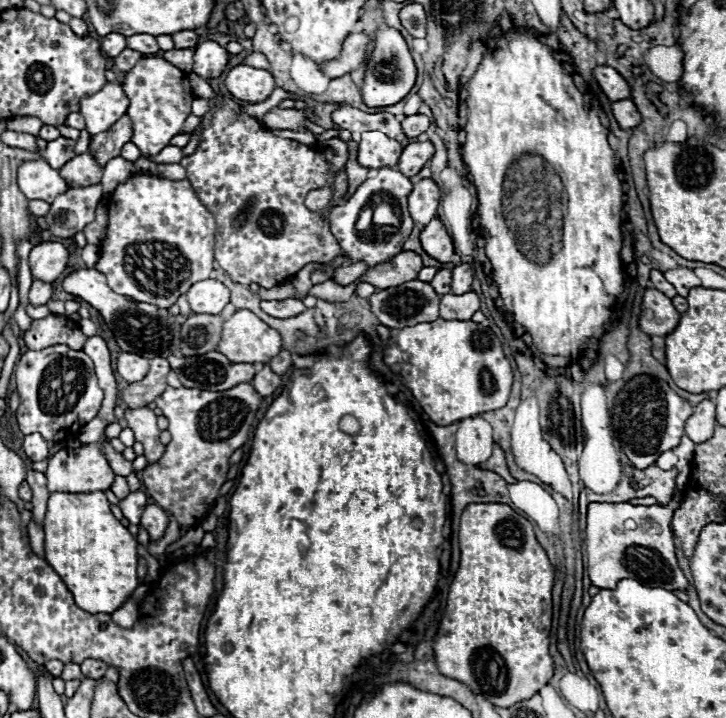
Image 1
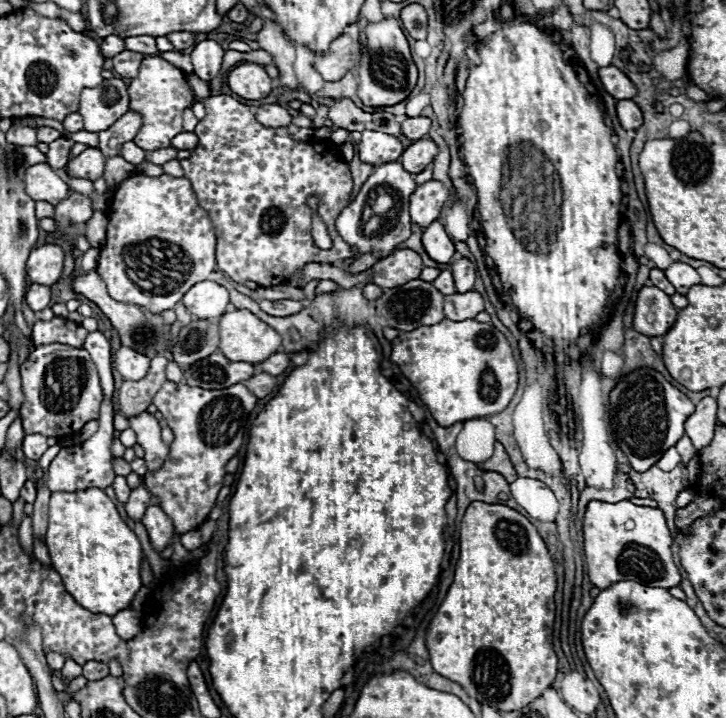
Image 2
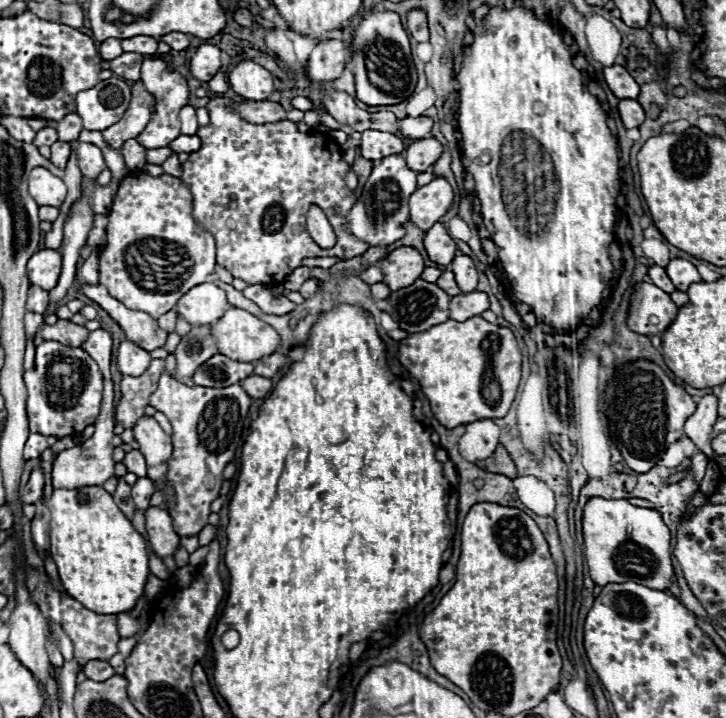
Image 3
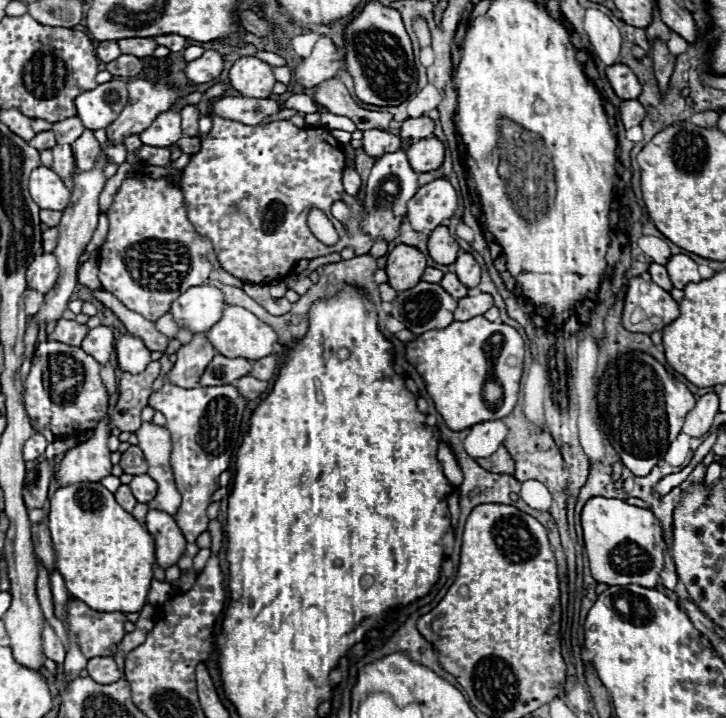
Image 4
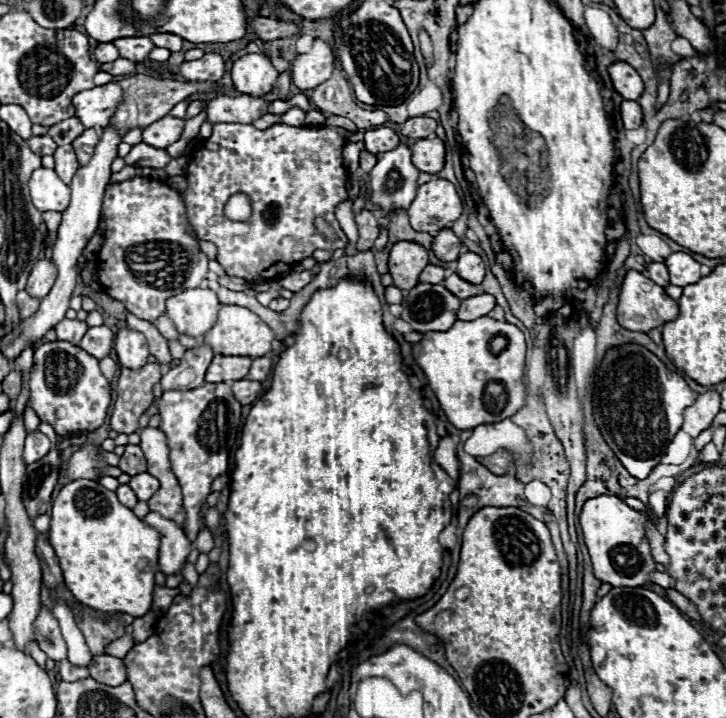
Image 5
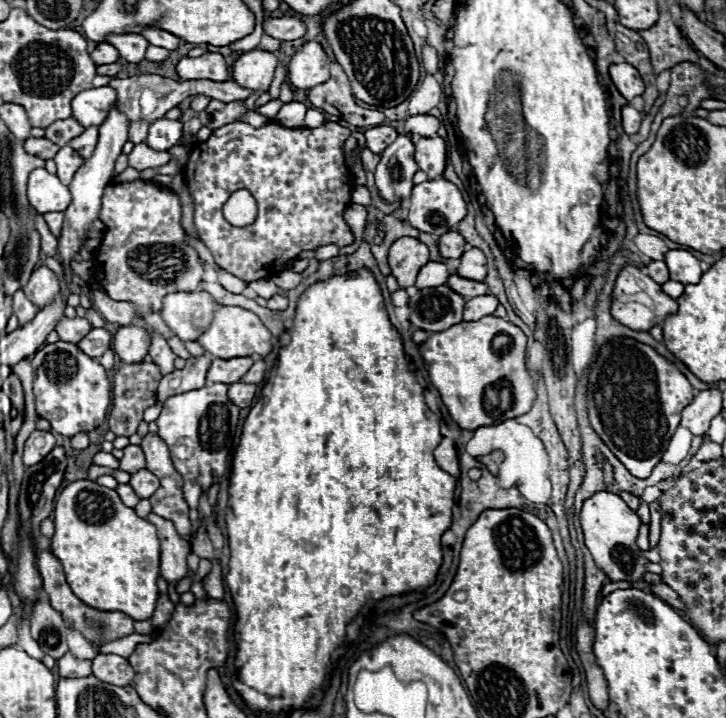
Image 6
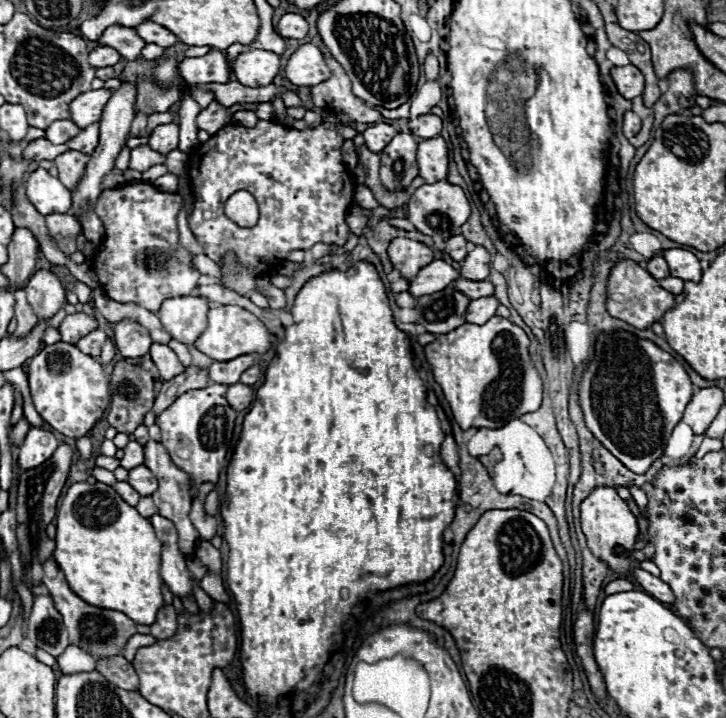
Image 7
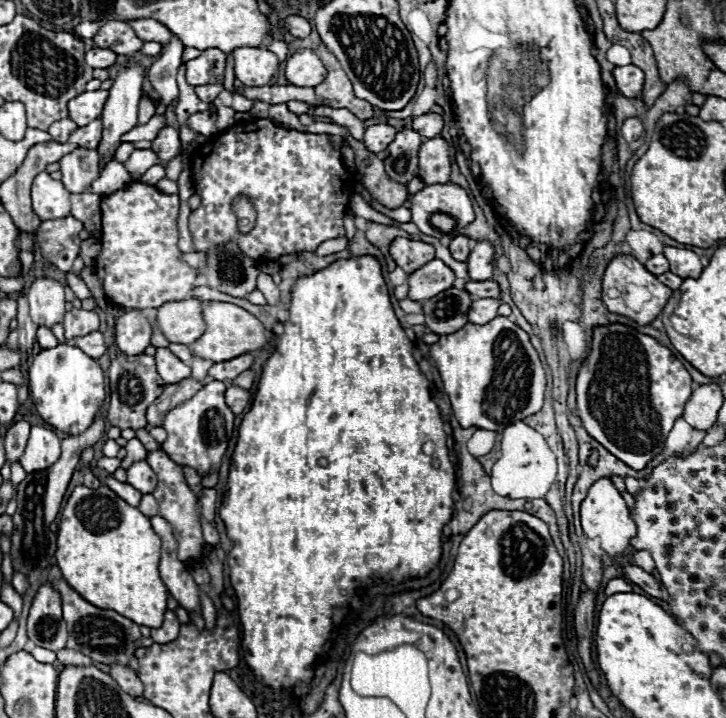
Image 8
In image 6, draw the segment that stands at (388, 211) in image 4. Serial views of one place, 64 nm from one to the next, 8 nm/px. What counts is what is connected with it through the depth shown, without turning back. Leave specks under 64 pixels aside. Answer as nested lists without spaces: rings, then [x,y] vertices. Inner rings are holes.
[[[400,134],[394,144],[390,144],[382,154],[374,172],[374,182],[378,194],[386,202],[410,200],[414,188],[412,178],[418,172],[414,162],[414,144],[410,136]]]

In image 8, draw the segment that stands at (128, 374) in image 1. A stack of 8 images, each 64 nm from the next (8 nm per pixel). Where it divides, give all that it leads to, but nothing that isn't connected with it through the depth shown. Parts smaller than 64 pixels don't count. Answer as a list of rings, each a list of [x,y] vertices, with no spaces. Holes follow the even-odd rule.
[[[130,310],[116,318],[116,346],[128,356],[144,354],[150,346],[150,334],[152,328],[142,310]]]

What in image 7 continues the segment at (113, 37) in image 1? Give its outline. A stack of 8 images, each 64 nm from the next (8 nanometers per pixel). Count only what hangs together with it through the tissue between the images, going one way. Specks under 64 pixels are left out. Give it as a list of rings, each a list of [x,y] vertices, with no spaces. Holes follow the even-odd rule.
[[[98,46],[90,52],[88,56],[88,62],[94,66],[94,68],[102,68],[102,66],[114,66],[116,62],[120,60],[120,54],[110,48],[110,46]]]

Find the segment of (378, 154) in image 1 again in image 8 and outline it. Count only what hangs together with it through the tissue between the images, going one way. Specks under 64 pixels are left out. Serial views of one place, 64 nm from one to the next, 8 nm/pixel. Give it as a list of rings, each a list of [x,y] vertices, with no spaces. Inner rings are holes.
[[[372,124],[364,132],[364,144],[370,152],[378,154],[388,148],[388,144],[394,140],[396,128],[390,124]]]

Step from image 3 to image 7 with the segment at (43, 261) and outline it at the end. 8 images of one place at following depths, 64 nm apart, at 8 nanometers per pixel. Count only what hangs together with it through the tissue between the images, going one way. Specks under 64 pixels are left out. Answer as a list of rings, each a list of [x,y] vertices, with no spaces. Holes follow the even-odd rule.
[[[38,270],[24,290],[38,318],[52,318],[64,304],[64,288],[50,270]]]

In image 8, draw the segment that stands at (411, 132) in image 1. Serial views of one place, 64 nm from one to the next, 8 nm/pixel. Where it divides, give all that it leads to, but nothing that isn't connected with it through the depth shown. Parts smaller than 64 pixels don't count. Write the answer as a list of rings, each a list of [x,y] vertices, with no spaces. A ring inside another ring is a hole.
[[[422,114],[412,120],[412,128],[422,136],[422,138],[436,138],[442,132],[442,116],[440,114]]]

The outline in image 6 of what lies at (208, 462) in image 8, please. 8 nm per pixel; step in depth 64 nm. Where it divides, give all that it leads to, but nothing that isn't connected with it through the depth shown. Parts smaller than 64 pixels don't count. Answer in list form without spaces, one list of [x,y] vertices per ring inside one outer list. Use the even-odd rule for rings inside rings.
[[[208,384],[198,390],[174,394],[164,402],[156,420],[158,434],[168,444],[174,468],[182,476],[184,500],[188,502],[190,510],[198,508],[198,498],[202,492],[216,484],[226,472],[228,452],[240,414],[240,408],[228,398],[226,392],[228,384]]]

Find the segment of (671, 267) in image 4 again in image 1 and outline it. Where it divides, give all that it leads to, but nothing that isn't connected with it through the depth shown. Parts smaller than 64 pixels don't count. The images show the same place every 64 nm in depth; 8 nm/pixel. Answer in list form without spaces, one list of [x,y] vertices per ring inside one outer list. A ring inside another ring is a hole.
[[[678,266],[678,268],[666,270],[664,276],[666,276],[666,280],[676,288],[676,292],[678,292],[680,296],[688,296],[688,290],[690,290],[690,288],[700,286],[700,278],[696,278],[696,274],[694,274],[690,268]]]

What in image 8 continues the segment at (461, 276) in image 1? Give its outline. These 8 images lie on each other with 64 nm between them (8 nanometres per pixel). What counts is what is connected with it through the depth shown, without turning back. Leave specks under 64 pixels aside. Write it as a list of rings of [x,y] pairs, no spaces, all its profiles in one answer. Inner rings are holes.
[[[476,242],[466,264],[472,280],[490,280],[494,272],[494,248],[488,242]]]

